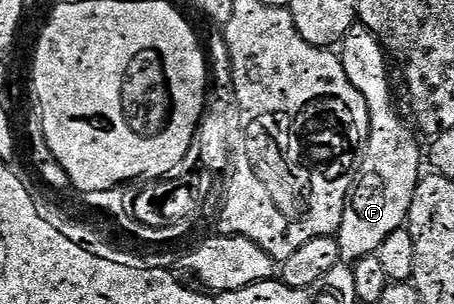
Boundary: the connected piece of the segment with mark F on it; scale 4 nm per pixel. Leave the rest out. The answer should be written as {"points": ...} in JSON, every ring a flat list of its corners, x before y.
{"points":[[352,25,340,44,340,58,347,77,367,101,369,118,368,140,362,150,356,184,348,196,348,205,343,209,342,223,336,234,340,261,352,265,377,252,386,235,405,226,422,170,420,147,392,99,386,65,388,57,380,41,364,25]]}

